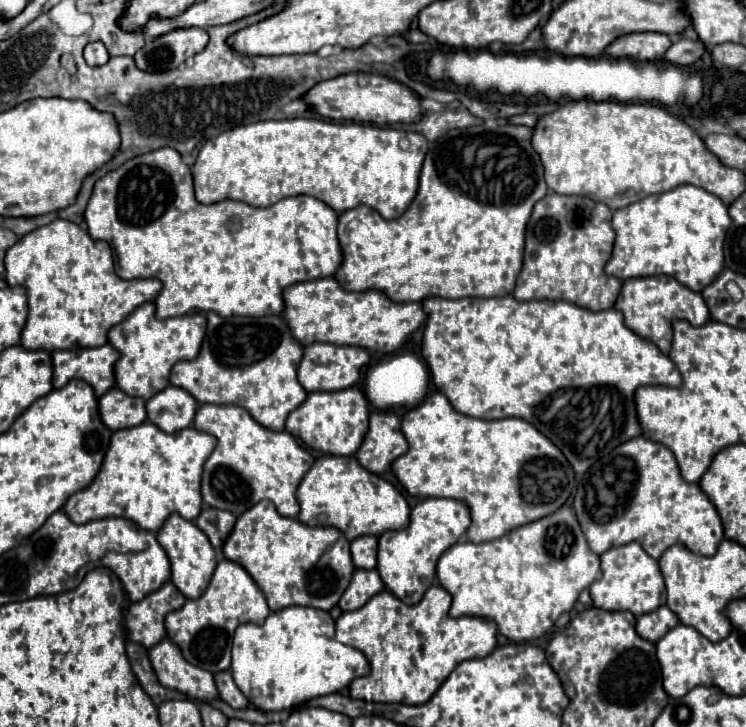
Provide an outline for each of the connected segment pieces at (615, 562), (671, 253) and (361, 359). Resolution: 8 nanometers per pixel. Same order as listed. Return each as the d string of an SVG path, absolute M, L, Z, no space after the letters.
M630 542L618 548L610 548L600 556L602 578L590 586L592 604L600 610L628 610L634 616L654 612L666 604L666 590L658 562L650 558L638 542Z
M692 184L646 196L614 212L612 228L616 230L616 242L604 272L618 280L666 274L700 292L714 282L724 266L722 246L730 222L728 206L718 196Z
M316 342L304 348L302 362L298 366L298 380L306 392L314 390L344 390L360 380L364 366L368 366L370 354L360 346L334 346Z

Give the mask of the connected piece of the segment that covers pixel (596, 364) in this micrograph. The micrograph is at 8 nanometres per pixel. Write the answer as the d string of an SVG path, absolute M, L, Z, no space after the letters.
M510 294L502 298L462 300L426 298L420 306L426 314L422 358L430 366L432 382L450 398L454 410L474 418L496 420L516 416L532 426L550 426L538 430L566 454L566 460L574 466L578 476L602 454L642 434L634 406L636 388L682 384L676 364L652 342L628 330L622 314L614 308L592 312L566 300L518 302Z

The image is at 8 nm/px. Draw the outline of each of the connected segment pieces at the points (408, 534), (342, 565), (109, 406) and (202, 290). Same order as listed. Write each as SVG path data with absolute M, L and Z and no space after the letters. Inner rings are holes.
M426 498L414 506L410 524L402 530L384 532L378 538L378 574L384 586L402 602L416 604L432 586L436 562L444 550L454 546L470 526L470 510L464 502L452 498Z
M270 500L254 504L250 510L240 514L238 520L226 510L206 506L194 522L208 536L216 552L220 552L222 548L224 558L240 564L254 578L254 582L264 592L272 612L294 604L330 610L340 600L354 572L350 542L340 530L322 526L312 528L298 522L296 518L286 518L278 514L276 506ZM224 540L226 546L222 546Z
M110 388L100 400L98 400L98 410L102 422L114 432L130 426L138 426L140 422L146 420L146 402L140 398L132 398L124 394L120 388Z
M160 148L142 156L136 156L128 162L124 162L120 168L108 172L106 176L102 176L92 190L92 196L88 200L86 212L84 212L84 220L88 226L88 234L96 240L106 240L112 248L114 254L118 258L118 268L116 274L124 280L134 280L134 278L156 278L162 282L162 292L156 298L156 318L172 318L172 316L182 316L188 314L192 310L200 310L200 312L216 312L222 316L234 316L234 314L246 314L252 318L258 316L268 316L268 314L280 314L284 310L284 300L282 300L282 290L296 284L296 282L306 282L306 280L316 280L316 278L326 278L332 276L336 272L336 268L342 262L342 252L340 252L340 244L336 238L336 224L338 224L338 214L326 206L324 202L312 198L312 196L292 196L292 198L284 198L272 206L266 208L254 208L250 204L244 202L236 202L236 200L224 200L224 202L216 202L216 204L200 204L194 198L194 188L192 188L192 174L190 168L182 162L180 154L174 148Z

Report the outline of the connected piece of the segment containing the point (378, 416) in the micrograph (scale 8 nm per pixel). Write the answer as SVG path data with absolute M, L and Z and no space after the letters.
M372 412L368 432L362 446L354 454L366 470L382 474L390 468L392 460L408 450L406 438L400 432L400 418L394 412Z

